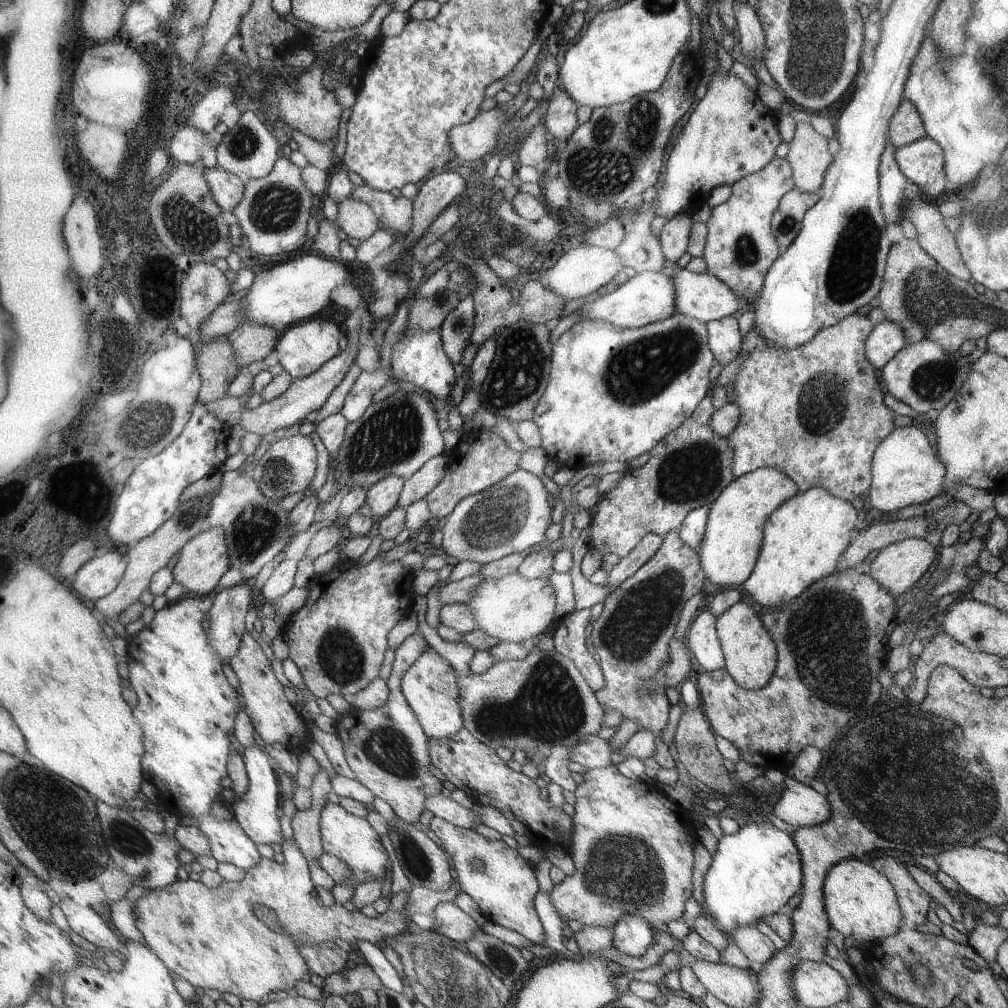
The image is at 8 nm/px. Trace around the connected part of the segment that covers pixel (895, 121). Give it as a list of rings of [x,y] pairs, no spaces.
[[[901,102],[889,122],[889,142],[897,148],[913,144],[915,140],[923,140],[927,136],[925,122],[911,102]]]

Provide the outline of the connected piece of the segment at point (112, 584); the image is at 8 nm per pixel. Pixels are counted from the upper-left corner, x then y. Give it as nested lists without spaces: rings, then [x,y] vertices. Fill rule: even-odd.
[[[109,552],[101,558],[97,556],[89,564],[85,564],[81,572],[77,572],[71,588],[83,598],[99,602],[119,588],[119,584],[127,576],[127,568],[129,562],[123,554]]]

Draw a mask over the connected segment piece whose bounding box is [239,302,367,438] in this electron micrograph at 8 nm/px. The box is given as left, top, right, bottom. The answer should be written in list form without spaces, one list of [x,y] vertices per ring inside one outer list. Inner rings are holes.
[[[363,302],[363,306],[359,306],[357,310],[353,310],[351,316],[349,316],[349,322],[345,322],[345,328],[347,328],[347,330],[345,330],[347,348],[345,348],[335,360],[331,360],[331,362],[329,362],[327,366],[323,366],[319,372],[315,372],[315,374],[311,374],[311,376],[307,376],[307,378],[303,378],[303,380],[293,380],[291,388],[289,388],[283,396],[279,396],[279,398],[275,398],[275,400],[271,400],[271,402],[267,402],[267,404],[263,404],[263,406],[259,406],[257,410],[247,412],[247,410],[243,408],[239,426],[241,426],[245,432],[255,432],[255,434],[259,434],[259,436],[263,438],[263,436],[269,434],[269,432],[277,432],[277,430],[283,430],[283,428],[291,428],[293,424],[297,424],[297,422],[301,422],[301,420],[305,422],[305,418],[307,418],[311,412],[321,410],[321,408],[327,404],[327,400],[331,398],[331,394],[337,390],[337,386],[345,380],[345,376],[347,376],[347,372],[351,370],[355,358],[359,356],[361,316],[363,316],[363,312],[367,312],[365,306],[367,306],[367,302]]]

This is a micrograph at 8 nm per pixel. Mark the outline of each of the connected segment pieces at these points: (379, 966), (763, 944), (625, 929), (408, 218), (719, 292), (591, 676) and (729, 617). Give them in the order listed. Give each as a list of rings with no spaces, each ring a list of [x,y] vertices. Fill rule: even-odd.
[[[359,940],[359,942],[355,942],[355,948],[363,954],[363,958],[367,960],[367,964],[377,970],[377,974],[381,976],[385,988],[391,988],[391,990],[395,990],[399,994],[405,992],[407,980],[399,976],[399,972],[395,970],[395,966],[387,960],[387,956],[383,954],[383,950],[379,948],[379,944],[369,942],[369,940]]]
[[[747,926],[735,928],[735,932],[731,934],[731,942],[737,944],[737,948],[747,956],[747,960],[751,962],[753,968],[765,966],[777,952],[767,936],[763,936],[755,928],[747,928]]]
[[[625,914],[615,926],[613,926],[613,946],[615,950],[639,958],[647,952],[647,948],[653,944],[653,932],[651,924],[641,916]]]
[[[357,186],[353,196],[371,204],[371,208],[379,214],[381,224],[391,230],[393,234],[407,234],[413,230],[413,216],[415,216],[415,200],[397,198],[393,192],[379,192],[371,186]]]
[[[675,270],[675,302],[677,312],[699,322],[715,322],[731,316],[739,306],[739,296],[719,278],[711,274],[693,274]]]
[[[589,608],[571,612],[569,616],[565,616],[565,620],[555,630],[553,636],[555,636],[555,644],[557,644],[555,650],[561,652],[563,656],[569,656],[571,660],[575,660],[579,672],[583,674],[583,678],[587,680],[591,690],[597,694],[599,690],[603,690],[605,678],[603,678],[601,666],[597,664],[597,660],[587,652],[585,628],[591,622],[593,622],[593,618],[591,618]]]
[[[745,602],[733,604],[717,618],[717,636],[721,640],[723,654],[725,654],[725,670],[731,674],[731,678],[735,678],[735,682],[743,690],[751,690],[751,692],[765,688],[771,682],[771,676],[777,668],[775,666],[775,642],[773,638],[769,638],[763,626],[765,624],[759,622],[753,608]]]

